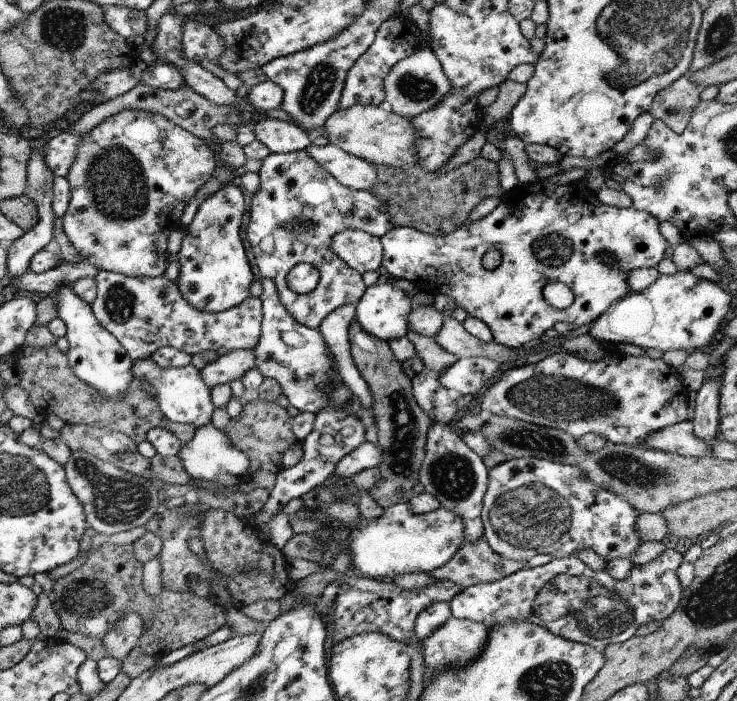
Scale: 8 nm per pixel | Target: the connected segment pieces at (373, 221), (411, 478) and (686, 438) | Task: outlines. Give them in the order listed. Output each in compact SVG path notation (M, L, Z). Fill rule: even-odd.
M305 152L269 153L262 158L261 168L256 172L259 179L257 192L251 197L249 206L249 222L247 222L247 242L253 252L253 262L257 272L263 277L273 280L277 288L279 302L291 314L295 322L309 328L317 328L327 314L339 306L356 305L361 295L365 292L366 285L362 275L351 267L331 250L331 238L347 229L357 229L374 237L383 236L392 227L389 222L390 212L376 196L370 191L356 191L339 184L330 174L327 174L315 160ZM309 263L317 269L318 281L311 292L295 294L286 287L285 276L295 264Z
M355 320L347 328L347 338L355 368L373 398L371 410L375 423L375 446L381 448L381 462L377 466L379 486L373 486L368 492L383 509L393 504L407 504L414 496L413 486L419 482L419 466L423 462L426 432L432 418L415 402L410 378L393 357L387 342L363 332Z
M685 420L647 434L643 447L684 457L710 456L711 445L695 438L691 421Z

